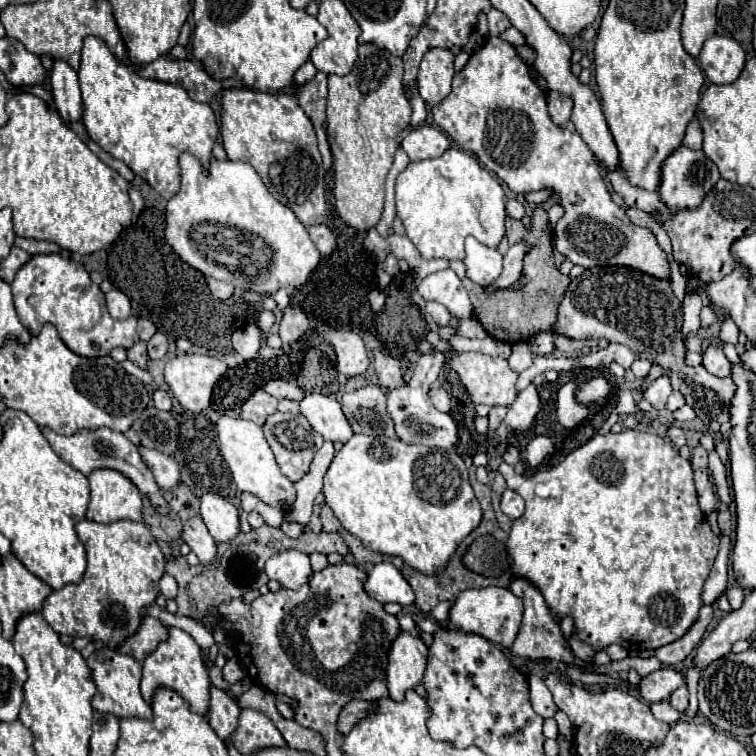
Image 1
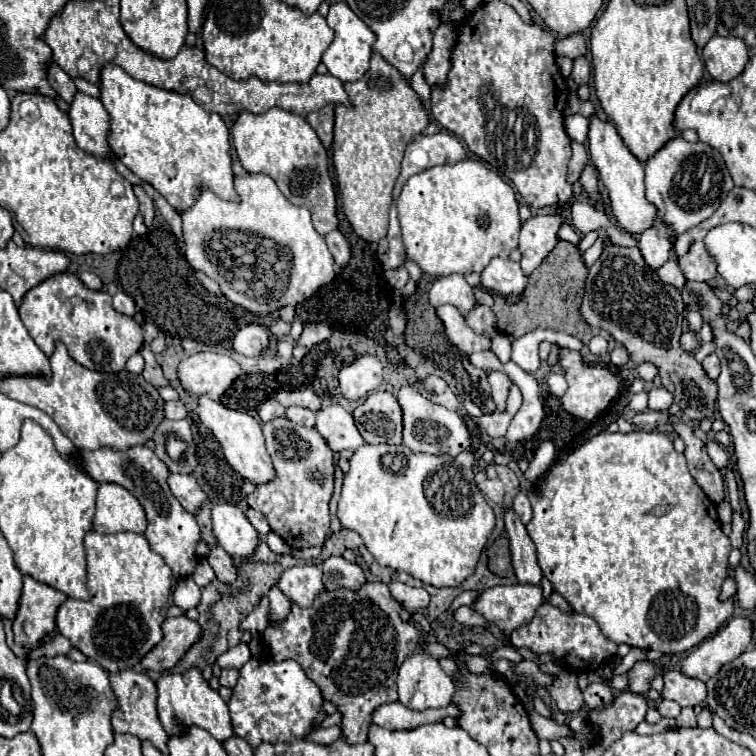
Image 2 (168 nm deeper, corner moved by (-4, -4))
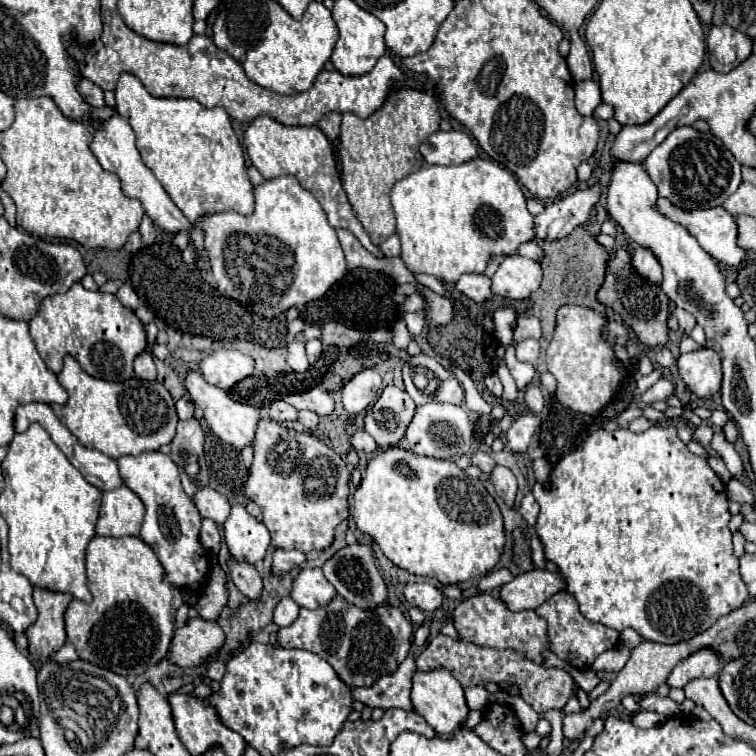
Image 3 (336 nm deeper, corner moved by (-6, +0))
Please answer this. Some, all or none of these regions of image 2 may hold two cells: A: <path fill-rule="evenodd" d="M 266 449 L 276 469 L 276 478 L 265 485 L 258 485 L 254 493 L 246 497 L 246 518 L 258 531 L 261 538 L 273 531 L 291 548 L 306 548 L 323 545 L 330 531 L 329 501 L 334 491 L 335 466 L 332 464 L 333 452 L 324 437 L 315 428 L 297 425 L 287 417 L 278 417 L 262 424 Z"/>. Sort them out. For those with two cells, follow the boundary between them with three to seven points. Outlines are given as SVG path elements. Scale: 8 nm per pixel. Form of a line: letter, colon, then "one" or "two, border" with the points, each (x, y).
A: two, border (246, 507), (258, 510), (267, 521), (271, 530)

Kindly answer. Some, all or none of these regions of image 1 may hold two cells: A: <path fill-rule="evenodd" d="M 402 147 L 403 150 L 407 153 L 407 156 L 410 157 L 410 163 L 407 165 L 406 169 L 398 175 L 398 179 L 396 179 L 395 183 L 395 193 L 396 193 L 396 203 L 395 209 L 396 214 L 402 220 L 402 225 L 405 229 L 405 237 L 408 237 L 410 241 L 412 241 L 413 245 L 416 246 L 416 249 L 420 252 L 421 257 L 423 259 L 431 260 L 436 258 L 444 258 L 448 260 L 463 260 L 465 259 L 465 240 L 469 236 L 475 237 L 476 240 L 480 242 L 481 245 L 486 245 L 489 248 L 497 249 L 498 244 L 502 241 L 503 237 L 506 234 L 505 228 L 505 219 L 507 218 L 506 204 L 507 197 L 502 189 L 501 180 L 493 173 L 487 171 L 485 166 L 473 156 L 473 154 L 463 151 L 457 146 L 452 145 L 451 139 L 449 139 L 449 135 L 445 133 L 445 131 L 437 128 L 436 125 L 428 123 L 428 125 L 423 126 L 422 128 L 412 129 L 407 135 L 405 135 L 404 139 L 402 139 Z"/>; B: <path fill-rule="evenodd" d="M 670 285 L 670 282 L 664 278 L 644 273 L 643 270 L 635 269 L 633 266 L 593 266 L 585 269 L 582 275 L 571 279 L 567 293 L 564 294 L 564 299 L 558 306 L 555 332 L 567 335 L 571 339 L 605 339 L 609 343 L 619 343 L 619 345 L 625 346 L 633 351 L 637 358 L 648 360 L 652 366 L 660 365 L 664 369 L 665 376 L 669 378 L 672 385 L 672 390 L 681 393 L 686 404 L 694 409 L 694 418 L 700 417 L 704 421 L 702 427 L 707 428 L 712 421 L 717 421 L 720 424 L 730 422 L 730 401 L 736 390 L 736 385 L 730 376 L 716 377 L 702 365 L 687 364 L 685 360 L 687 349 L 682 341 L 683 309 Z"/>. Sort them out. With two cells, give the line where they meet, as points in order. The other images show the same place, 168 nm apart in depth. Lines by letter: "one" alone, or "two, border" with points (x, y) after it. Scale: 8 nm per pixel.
A: two, border (451, 144), (438, 156), (411, 162)
B: one

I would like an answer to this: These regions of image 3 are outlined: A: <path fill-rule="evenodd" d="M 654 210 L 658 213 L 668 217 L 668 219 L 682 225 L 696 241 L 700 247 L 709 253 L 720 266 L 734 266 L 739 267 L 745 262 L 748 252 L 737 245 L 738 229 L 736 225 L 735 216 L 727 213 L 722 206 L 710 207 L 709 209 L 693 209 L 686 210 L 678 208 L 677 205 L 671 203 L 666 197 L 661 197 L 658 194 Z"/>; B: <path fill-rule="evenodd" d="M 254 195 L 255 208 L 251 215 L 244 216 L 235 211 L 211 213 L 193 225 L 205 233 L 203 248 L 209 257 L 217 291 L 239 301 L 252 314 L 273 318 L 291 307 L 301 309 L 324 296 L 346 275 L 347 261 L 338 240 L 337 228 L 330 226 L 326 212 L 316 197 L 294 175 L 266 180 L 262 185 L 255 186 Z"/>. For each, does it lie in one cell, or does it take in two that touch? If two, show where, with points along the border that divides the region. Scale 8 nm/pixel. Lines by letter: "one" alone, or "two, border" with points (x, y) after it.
A: one
B: one

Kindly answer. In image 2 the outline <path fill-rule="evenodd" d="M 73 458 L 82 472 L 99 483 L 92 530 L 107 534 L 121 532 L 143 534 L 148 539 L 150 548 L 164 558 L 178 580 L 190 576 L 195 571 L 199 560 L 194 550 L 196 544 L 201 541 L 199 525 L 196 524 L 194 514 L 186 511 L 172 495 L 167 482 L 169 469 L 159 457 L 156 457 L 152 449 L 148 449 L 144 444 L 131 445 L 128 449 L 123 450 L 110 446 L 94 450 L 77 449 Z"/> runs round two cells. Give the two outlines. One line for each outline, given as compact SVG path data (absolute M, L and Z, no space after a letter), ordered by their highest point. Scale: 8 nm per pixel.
M144 444L131 445L123 450L110 446L94 450L77 449L73 458L77 461L77 467L96 483L122 485L140 500L147 518L147 528L143 535L148 539L150 548L164 558L178 580L195 571L199 560L194 550L201 541L199 525L196 524L194 514L186 511L172 495L167 482L169 469L156 457L152 449L148 449Z
M100 483L92 530L98 533L145 533L147 518L140 500L116 483Z

